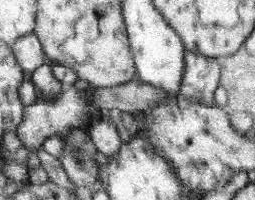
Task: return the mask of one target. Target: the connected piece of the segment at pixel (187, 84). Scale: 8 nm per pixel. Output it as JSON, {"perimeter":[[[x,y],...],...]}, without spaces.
{"perimeter":[[[186,51],[185,74],[182,82],[183,97],[215,105],[215,94],[220,87],[221,59]]]}

